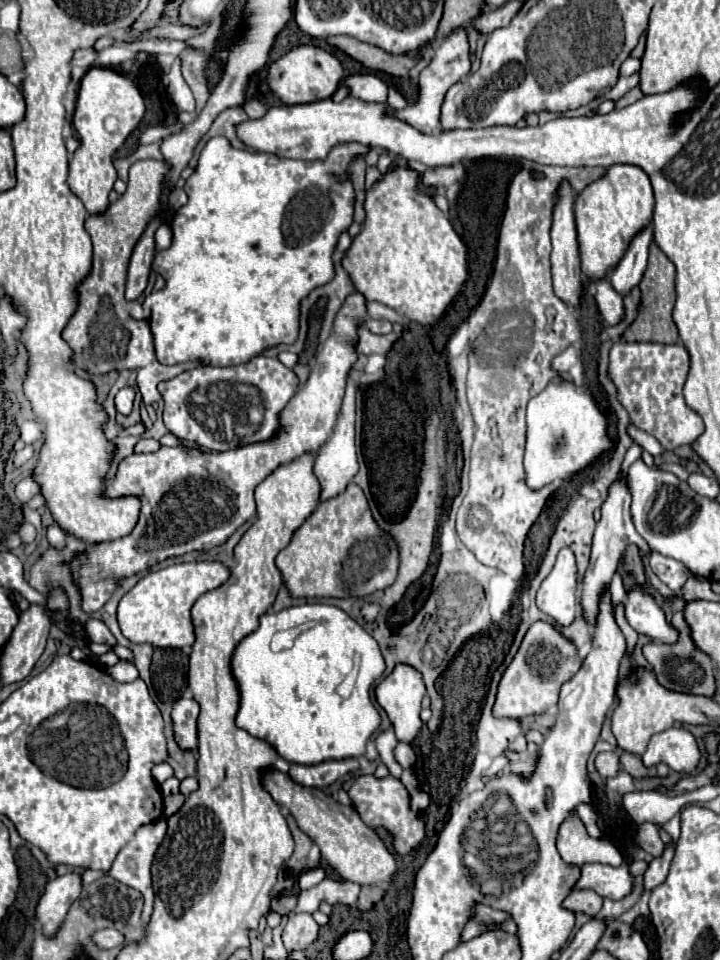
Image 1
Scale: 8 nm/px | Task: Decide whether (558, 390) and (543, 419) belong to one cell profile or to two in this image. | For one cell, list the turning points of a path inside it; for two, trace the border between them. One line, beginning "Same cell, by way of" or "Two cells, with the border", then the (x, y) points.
Same cell, by way of (553, 405)

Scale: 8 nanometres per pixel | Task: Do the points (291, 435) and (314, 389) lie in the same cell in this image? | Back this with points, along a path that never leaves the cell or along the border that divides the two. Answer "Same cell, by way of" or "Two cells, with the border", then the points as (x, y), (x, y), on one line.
Same cell, by way of (304, 413)

